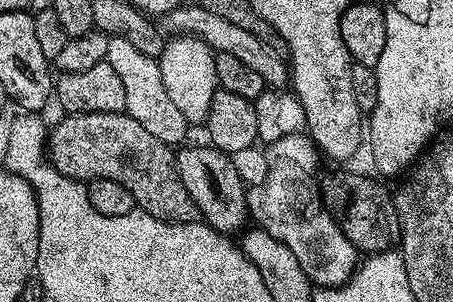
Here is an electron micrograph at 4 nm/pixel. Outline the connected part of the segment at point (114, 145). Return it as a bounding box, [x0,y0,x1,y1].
[48,112,200,222]

